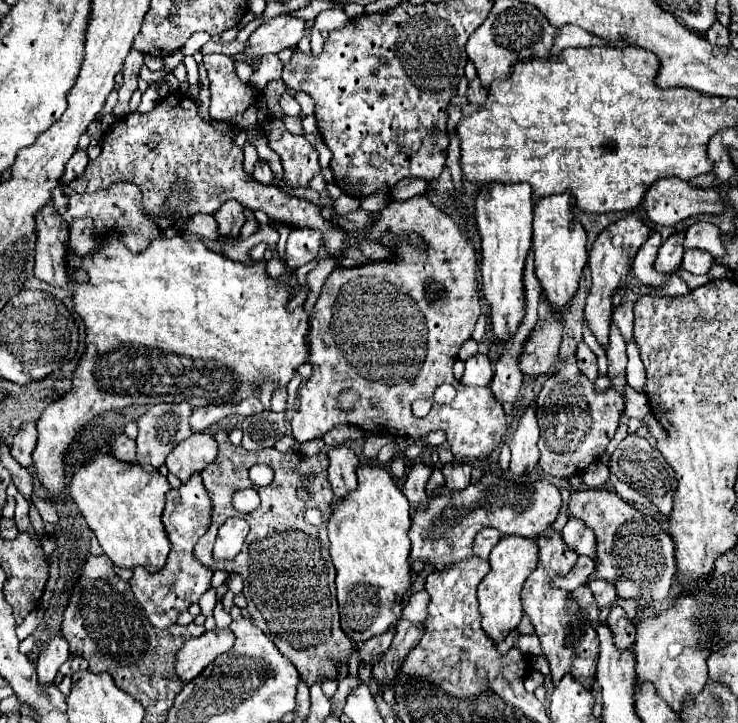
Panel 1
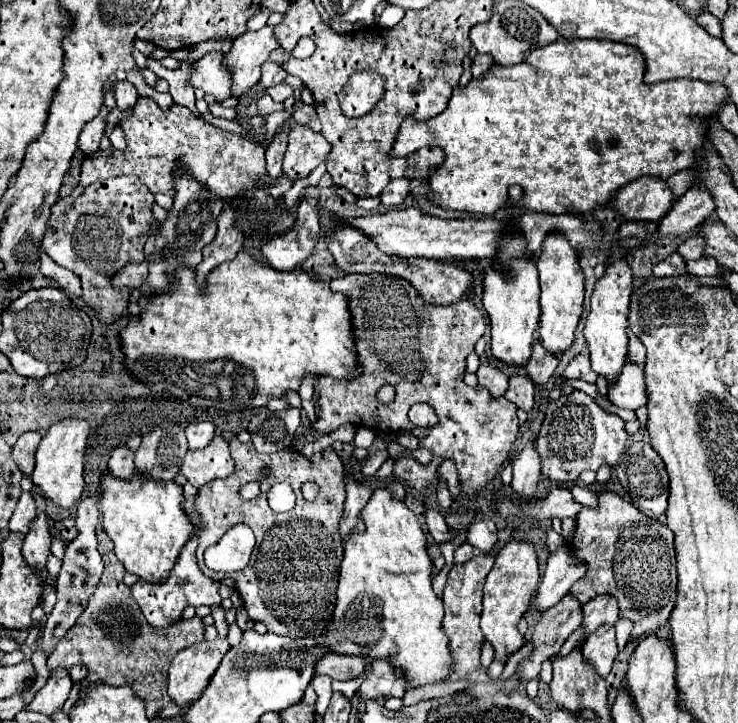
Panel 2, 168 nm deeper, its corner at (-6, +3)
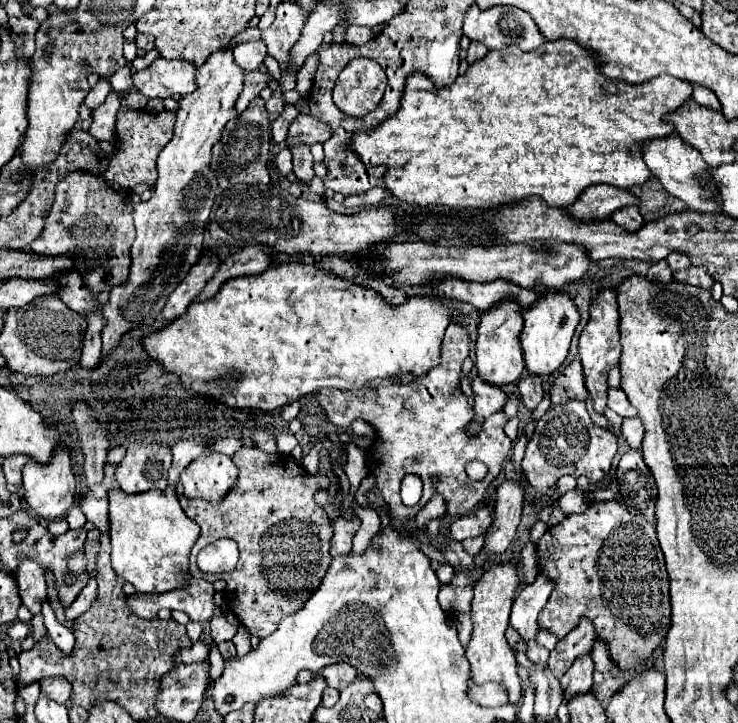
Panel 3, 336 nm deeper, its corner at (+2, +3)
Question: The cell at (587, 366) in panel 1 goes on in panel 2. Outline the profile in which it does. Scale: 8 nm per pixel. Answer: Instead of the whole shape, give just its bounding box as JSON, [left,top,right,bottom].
[562,348,598,382]

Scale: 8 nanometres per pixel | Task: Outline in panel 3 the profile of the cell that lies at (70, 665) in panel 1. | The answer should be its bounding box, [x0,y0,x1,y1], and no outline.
[40,678,72,704]

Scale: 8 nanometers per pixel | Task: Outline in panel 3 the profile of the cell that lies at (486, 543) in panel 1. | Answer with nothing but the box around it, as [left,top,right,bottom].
[450,498,492,542]

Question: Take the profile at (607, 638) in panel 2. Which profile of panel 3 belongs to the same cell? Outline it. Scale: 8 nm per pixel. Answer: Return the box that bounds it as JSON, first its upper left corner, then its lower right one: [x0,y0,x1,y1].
[560,654,594,700]

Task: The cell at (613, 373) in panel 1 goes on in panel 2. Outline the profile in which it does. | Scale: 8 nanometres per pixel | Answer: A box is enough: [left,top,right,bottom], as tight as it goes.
[608,356,646,410]

